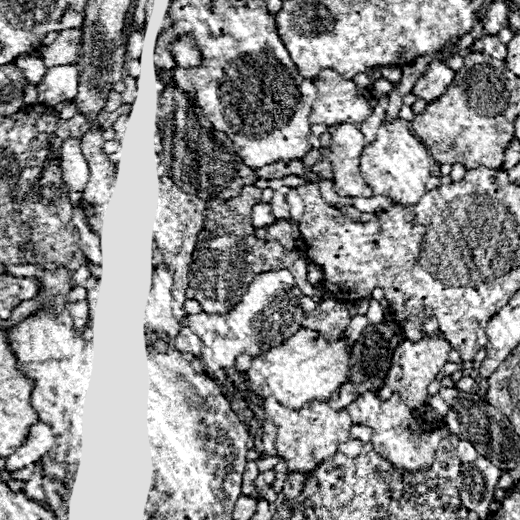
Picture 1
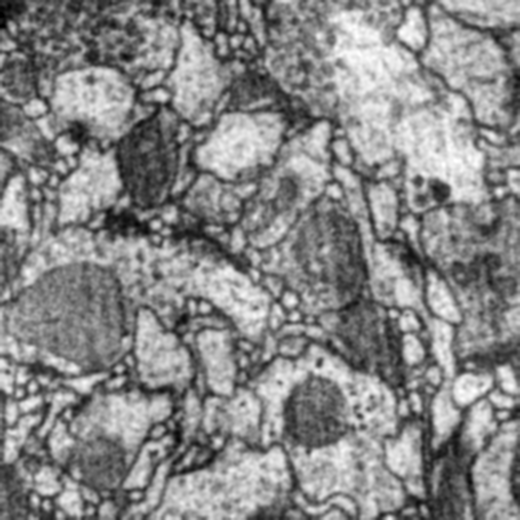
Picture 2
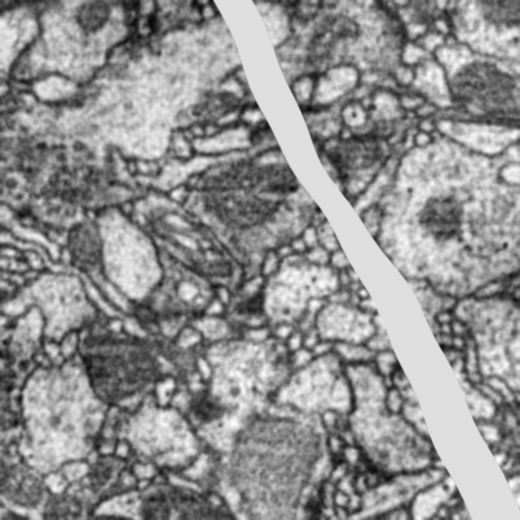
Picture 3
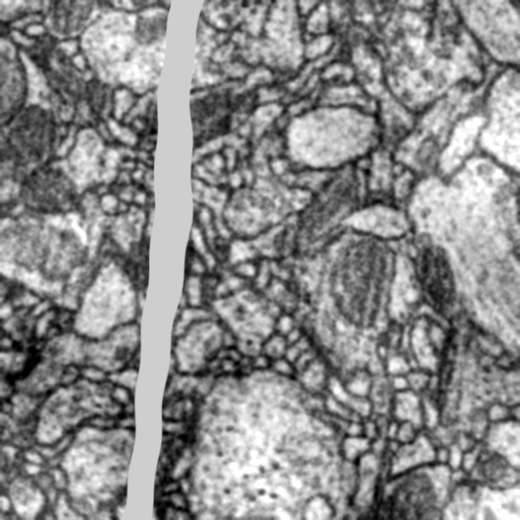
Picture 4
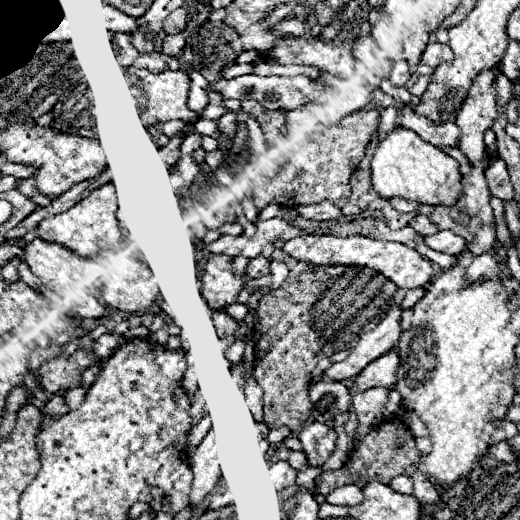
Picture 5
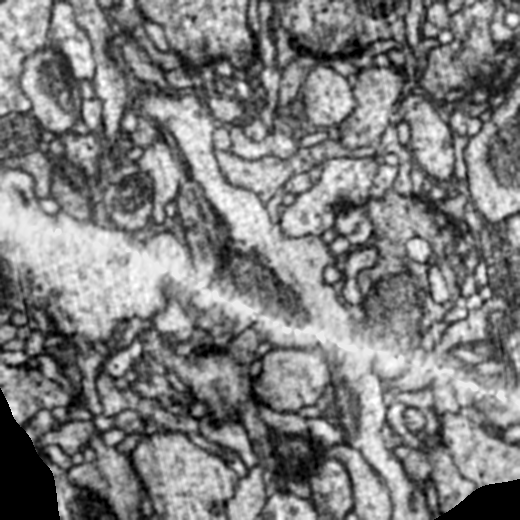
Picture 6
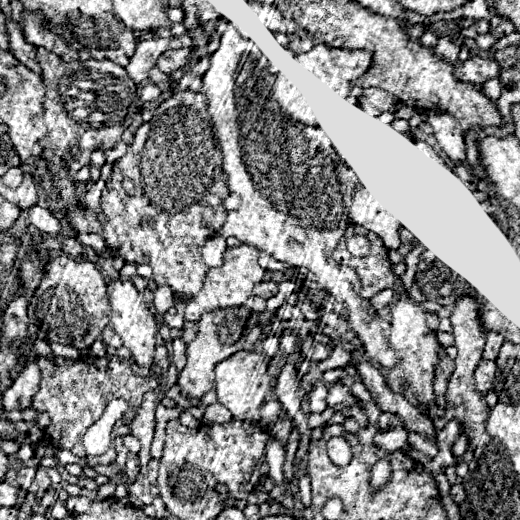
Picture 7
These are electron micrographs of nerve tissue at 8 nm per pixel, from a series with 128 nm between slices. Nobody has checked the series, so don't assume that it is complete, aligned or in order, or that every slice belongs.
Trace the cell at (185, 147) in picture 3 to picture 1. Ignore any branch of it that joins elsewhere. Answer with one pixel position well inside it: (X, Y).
(80, 311)

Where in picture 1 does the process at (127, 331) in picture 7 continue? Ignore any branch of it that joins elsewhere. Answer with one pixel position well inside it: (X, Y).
(398, 166)

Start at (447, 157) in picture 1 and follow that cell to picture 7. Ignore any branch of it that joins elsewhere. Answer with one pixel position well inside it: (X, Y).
(220, 334)

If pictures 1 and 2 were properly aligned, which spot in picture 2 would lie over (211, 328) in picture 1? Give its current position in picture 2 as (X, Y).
(322, 171)

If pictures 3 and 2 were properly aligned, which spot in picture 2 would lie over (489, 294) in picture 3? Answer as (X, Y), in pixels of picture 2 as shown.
(244, 473)

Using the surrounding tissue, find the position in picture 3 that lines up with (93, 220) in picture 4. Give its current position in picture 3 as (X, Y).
(236, 430)

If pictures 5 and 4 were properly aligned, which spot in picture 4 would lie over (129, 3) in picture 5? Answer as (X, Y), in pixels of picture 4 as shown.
(2, 106)

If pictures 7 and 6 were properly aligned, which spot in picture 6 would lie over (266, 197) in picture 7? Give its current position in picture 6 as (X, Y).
(300, 282)

